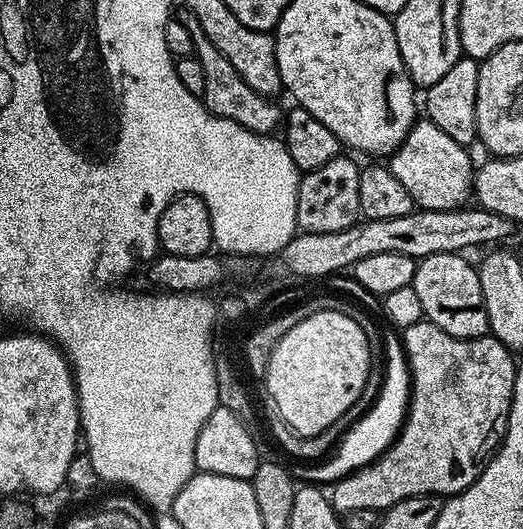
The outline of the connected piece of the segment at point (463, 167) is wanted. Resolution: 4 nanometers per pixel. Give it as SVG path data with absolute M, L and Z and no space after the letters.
M421 118L404 142L388 157L387 166L391 174L403 182L417 208L451 210L462 207L473 191L475 164L469 161L465 152L468 152L466 145L455 142L429 119Z

